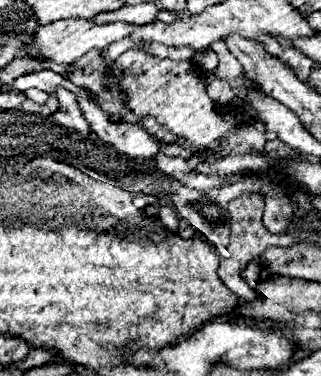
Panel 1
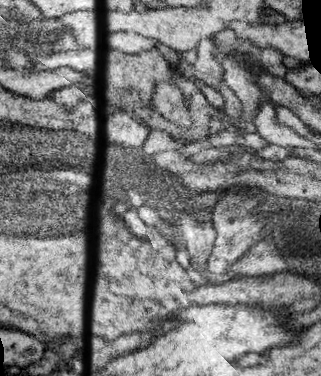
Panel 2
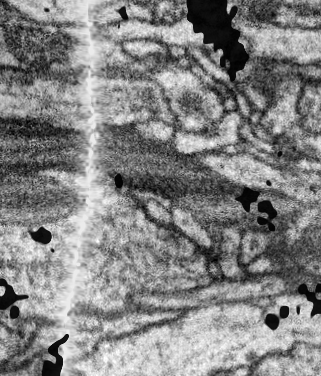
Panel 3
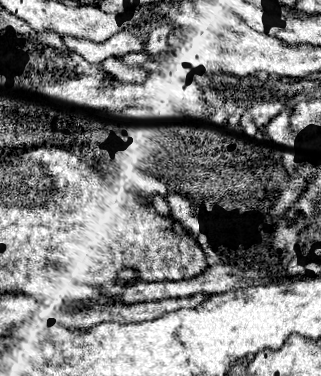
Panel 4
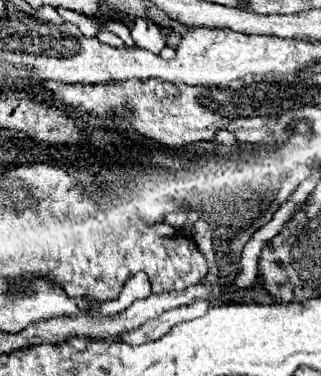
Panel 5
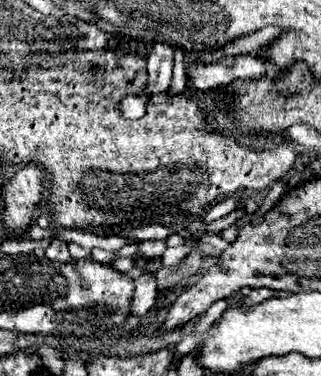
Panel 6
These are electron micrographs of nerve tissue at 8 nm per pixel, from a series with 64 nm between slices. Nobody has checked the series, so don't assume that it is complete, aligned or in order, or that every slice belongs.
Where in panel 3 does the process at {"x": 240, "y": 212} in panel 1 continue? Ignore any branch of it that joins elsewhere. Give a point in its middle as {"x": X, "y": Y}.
{"x": 256, "y": 244}

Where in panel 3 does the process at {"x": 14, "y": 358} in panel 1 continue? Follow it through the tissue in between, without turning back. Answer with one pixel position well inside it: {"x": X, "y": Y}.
{"x": 0, "y": 345}

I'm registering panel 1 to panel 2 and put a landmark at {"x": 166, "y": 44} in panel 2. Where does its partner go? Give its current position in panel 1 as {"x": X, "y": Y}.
{"x": 187, "y": 50}

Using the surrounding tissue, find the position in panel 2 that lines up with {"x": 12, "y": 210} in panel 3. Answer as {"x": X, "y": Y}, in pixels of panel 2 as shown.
{"x": 35, "y": 221}

